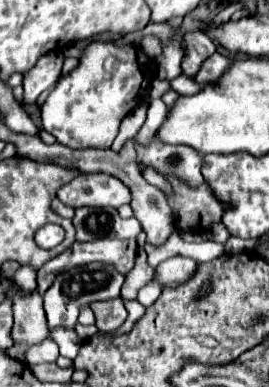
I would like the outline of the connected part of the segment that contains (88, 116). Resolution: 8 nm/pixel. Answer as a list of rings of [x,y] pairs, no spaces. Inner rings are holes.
[[[92,41],[82,49],[82,57],[78,59],[78,65],[66,75],[60,77],[54,85],[54,89],[48,93],[44,105],[42,105],[42,125],[48,133],[52,133],[58,143],[68,145],[72,149],[108,149],[112,147],[112,141],[118,133],[120,121],[138,105],[138,101],[146,95],[150,81],[154,79],[154,69],[150,65],[144,65],[146,61],[144,51],[138,45],[116,45],[116,43],[104,43],[104,41]]]

